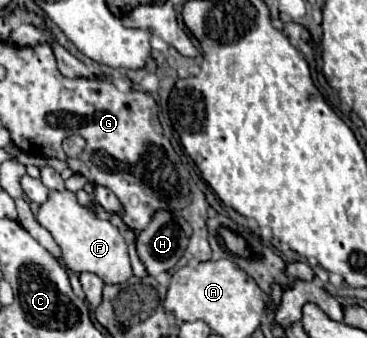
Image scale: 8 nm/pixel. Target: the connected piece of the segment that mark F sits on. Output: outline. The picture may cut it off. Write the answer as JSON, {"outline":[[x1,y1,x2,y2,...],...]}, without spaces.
{"outline":[[51,192,47,202,39,206,37,222,51,232,71,272,93,272,105,284,125,284,133,276,127,244,121,232,109,220,101,220,87,206,81,206,75,198,75,192]]}

